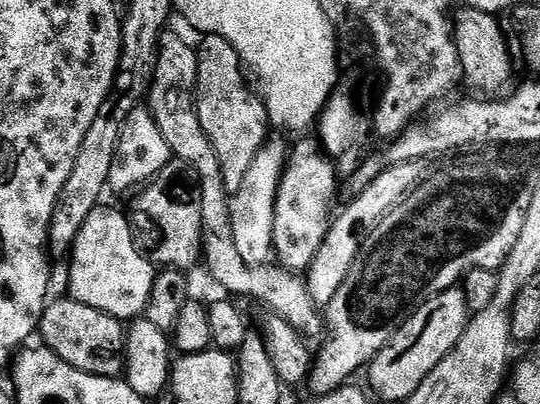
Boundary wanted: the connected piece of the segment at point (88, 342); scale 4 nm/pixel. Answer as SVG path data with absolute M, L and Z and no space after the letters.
M70 298L52 299L43 310L37 332L40 337L43 335L42 347L48 348L77 370L116 378L124 375L125 324L115 316L93 310L93 306L85 306L85 302Z

